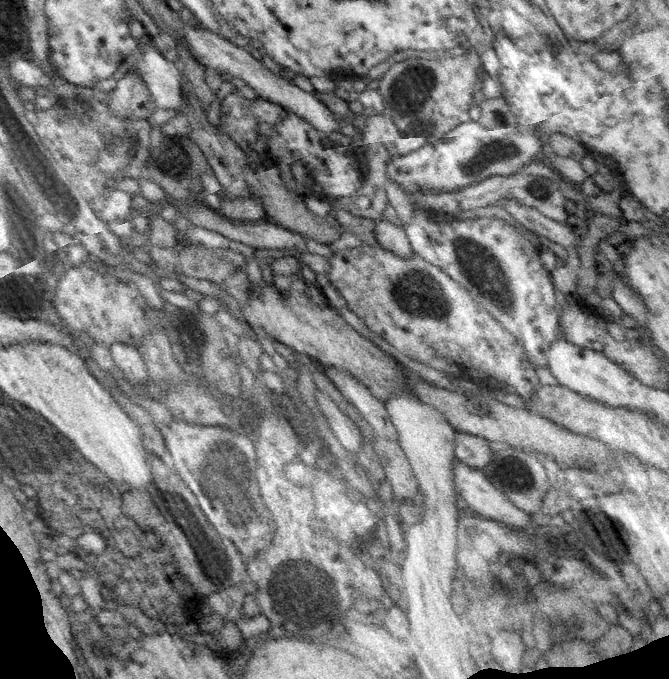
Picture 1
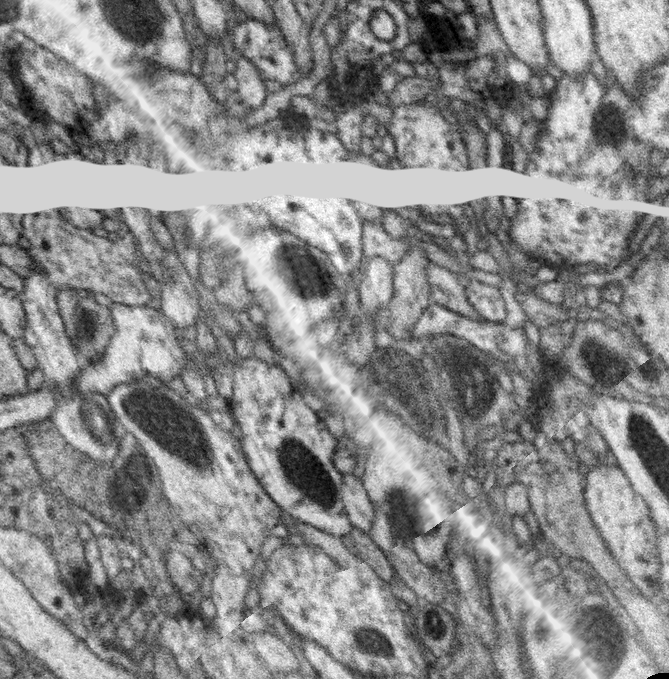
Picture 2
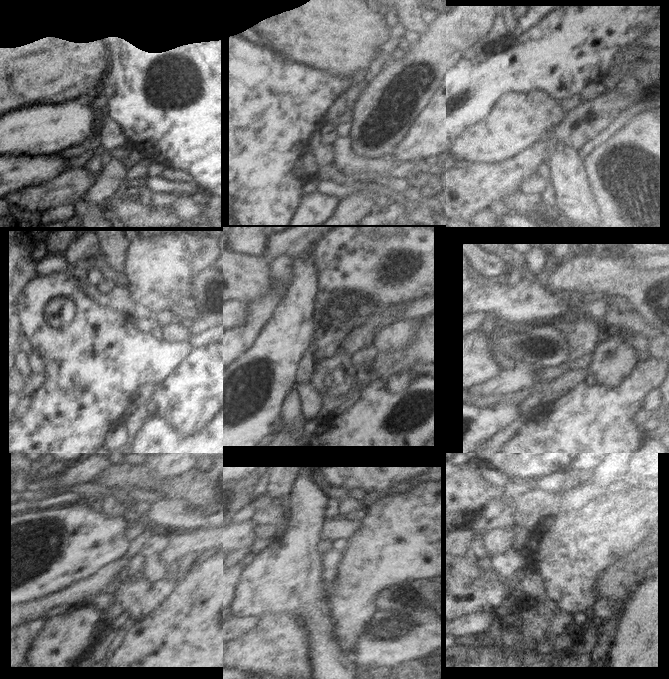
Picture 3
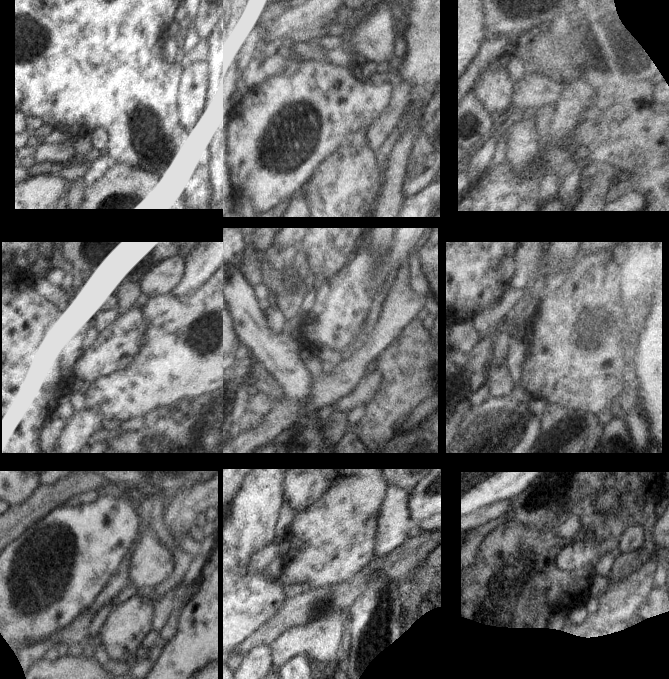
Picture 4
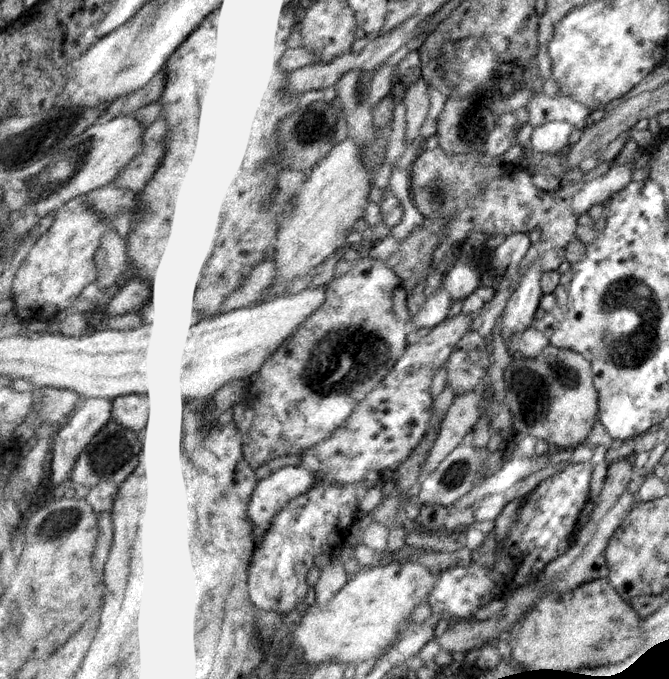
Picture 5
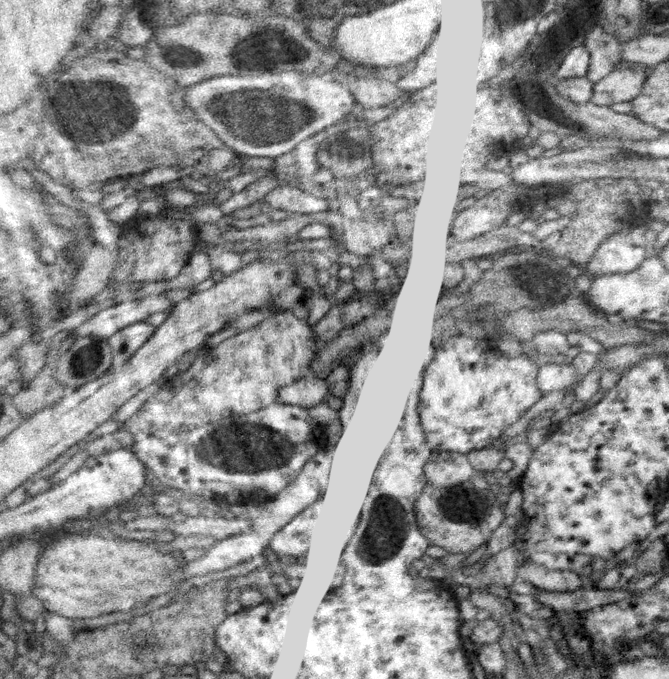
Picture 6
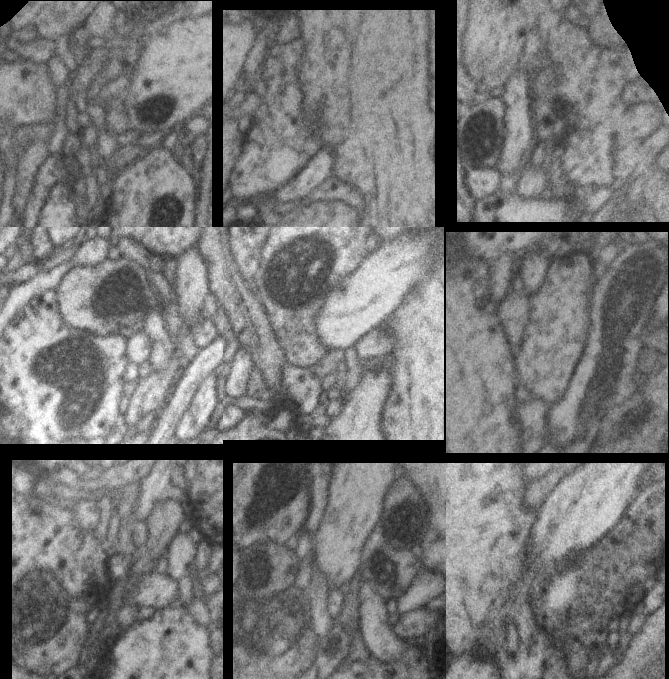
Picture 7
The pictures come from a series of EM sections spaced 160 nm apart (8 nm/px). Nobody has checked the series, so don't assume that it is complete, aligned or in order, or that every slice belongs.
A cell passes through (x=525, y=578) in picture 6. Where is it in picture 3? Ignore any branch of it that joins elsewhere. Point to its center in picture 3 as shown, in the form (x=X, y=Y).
(x=161, y=268)

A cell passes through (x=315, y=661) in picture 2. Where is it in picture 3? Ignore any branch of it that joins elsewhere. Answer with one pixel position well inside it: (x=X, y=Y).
(x=652, y=452)

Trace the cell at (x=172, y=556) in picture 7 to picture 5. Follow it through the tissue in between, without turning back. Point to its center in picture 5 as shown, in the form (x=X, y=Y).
(x=549, y=137)

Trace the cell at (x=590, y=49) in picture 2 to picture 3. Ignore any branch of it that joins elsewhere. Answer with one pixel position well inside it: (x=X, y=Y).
(x=44, y=129)

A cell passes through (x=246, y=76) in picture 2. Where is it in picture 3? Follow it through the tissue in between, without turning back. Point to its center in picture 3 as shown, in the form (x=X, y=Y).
(x=246, y=403)

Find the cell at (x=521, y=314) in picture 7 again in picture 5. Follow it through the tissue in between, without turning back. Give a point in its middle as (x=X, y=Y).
(x=110, y=258)

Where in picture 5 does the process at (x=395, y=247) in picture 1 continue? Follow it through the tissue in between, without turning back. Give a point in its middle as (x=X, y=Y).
(x=433, y=311)

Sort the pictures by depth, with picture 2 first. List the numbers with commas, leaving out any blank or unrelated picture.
2, 3, 4, 6, 1, 5, 7

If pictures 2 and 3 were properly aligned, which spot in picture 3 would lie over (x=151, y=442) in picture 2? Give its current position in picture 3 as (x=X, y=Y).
(x=388, y=585)

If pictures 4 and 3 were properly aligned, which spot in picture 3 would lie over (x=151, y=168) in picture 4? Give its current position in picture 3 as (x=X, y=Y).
(x=233, y=253)

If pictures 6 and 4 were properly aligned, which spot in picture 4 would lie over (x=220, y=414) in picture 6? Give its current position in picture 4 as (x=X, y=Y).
(x=315, y=156)

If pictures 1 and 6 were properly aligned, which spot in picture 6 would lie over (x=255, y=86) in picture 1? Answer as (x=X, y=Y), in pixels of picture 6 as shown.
(x=558, y=386)

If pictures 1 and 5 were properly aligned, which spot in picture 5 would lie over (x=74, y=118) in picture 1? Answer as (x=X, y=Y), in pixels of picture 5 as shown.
(x=517, y=31)

